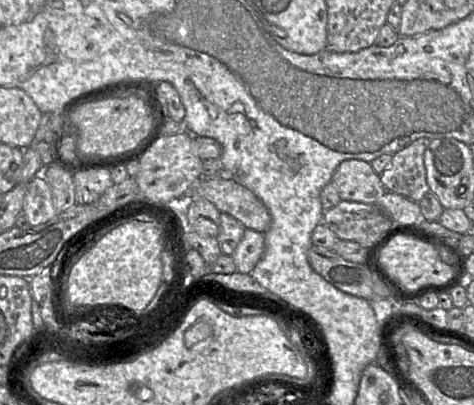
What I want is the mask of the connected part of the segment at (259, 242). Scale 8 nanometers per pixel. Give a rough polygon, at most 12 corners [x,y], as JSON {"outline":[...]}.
{"outline":[[245,229],[231,255],[250,274],[262,258],[264,233]]}

